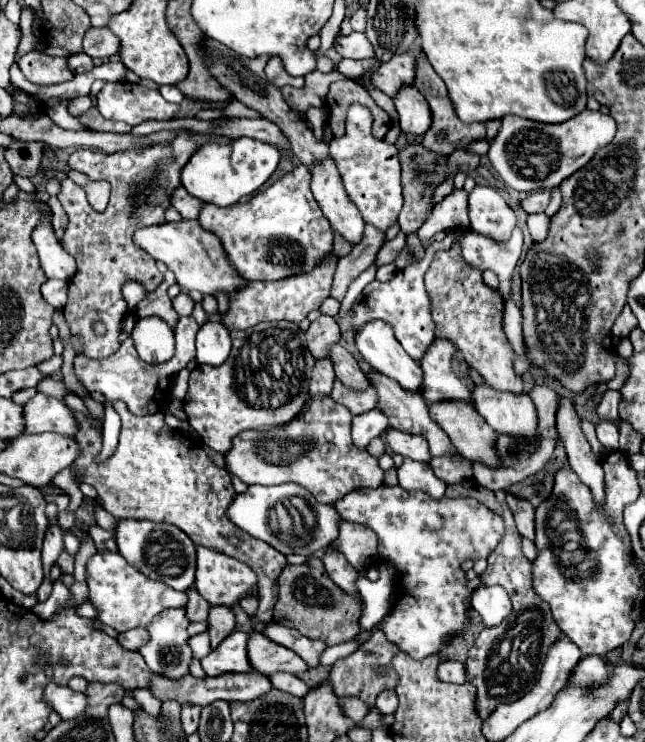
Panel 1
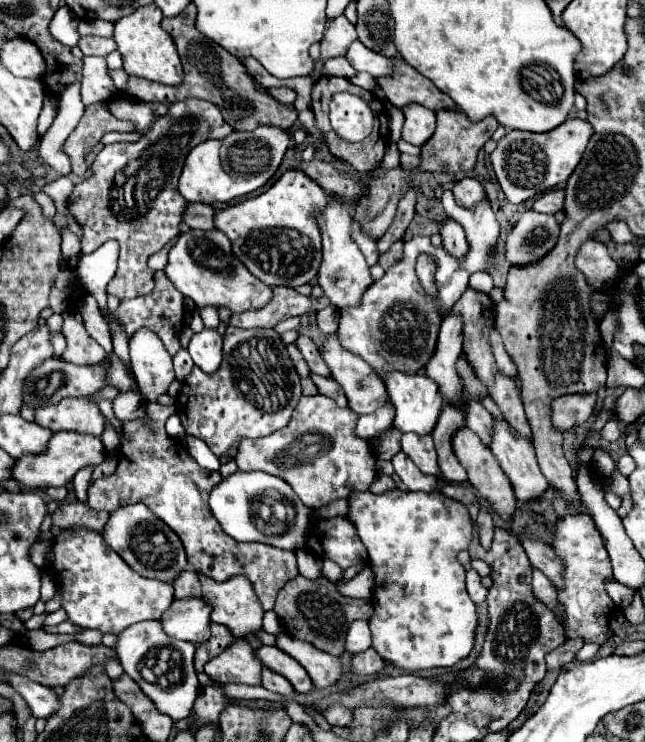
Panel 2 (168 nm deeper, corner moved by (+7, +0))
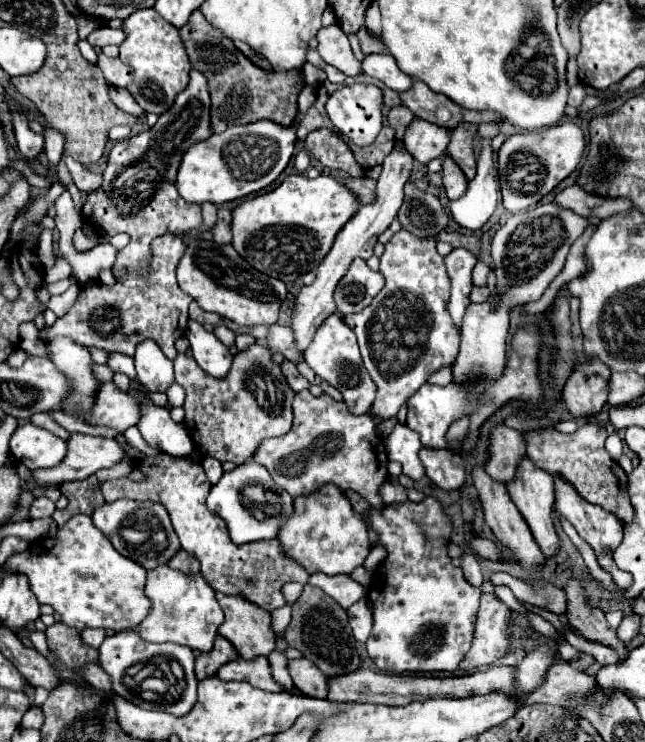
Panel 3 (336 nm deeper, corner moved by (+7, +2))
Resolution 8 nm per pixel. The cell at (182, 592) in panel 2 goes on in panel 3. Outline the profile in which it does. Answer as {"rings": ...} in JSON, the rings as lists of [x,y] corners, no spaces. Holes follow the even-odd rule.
{"rings":[[[179,549],[173,559],[169,559],[169,565],[183,573],[199,573],[199,561],[191,553],[185,553],[183,549]]]}

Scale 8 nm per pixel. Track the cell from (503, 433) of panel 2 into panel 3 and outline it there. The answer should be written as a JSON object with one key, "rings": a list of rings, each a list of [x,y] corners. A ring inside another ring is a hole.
{"rings":[[[523,459],[519,469],[517,469],[517,479],[513,483],[507,485],[507,493],[511,497],[511,501],[517,505],[517,509],[521,511],[523,519],[527,521],[537,545],[541,547],[543,555],[545,557],[555,557],[561,543],[559,543],[559,537],[557,537],[557,531],[555,531],[555,525],[553,525],[553,519],[551,519],[551,513],[553,513],[553,503],[555,503],[555,491],[553,491],[553,477],[541,469],[537,469],[533,465],[533,461],[529,459]]]}

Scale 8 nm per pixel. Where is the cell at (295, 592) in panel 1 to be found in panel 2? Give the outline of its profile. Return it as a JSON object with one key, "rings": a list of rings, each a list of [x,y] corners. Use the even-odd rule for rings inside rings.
{"rings":[[[303,575],[293,577],[279,591],[273,611],[279,615],[281,625],[283,625],[283,631],[287,635],[297,637],[297,639],[303,639],[303,641],[309,641],[317,649],[327,651],[327,653],[331,653],[335,657],[339,657],[343,653],[343,641],[345,641],[345,633],[347,633],[349,625],[355,619],[369,619],[373,615],[369,601],[343,597],[337,591],[337,585],[331,583],[323,575],[319,579],[313,579],[313,581],[311,579],[305,579]]]}

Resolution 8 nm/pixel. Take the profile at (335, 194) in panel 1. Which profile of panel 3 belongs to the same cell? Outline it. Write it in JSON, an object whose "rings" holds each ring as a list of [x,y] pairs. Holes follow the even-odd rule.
{"rings":[[[355,259],[335,289],[337,309],[345,315],[365,309],[383,289],[383,285],[385,279],[379,271],[369,269],[363,259]]]}

